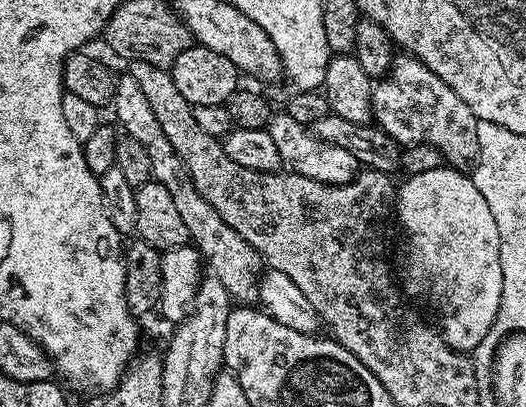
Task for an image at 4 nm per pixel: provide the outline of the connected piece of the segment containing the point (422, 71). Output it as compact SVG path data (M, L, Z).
M410 53L393 57L387 75L373 85L372 116L375 125L401 144L421 142L438 148L445 163L454 170L471 172L478 160L478 120L466 103L426 64Z

